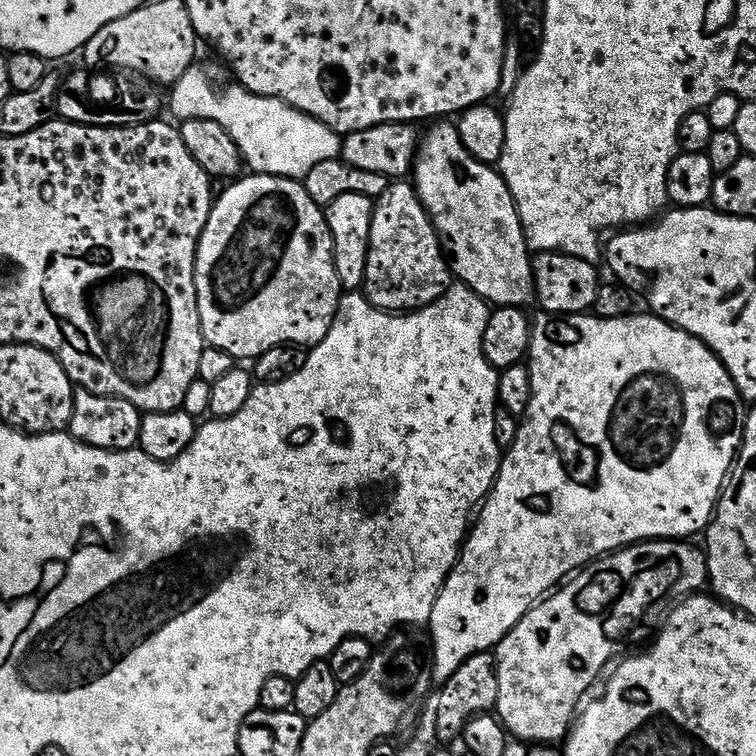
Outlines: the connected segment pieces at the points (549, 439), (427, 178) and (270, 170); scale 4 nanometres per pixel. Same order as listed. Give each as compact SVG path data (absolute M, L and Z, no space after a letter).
M540 314L540 317L532 320L526 367L532 387L528 415L523 417L511 448L503 453L500 472L492 484L492 491L480 505L452 573L446 578L438 594L438 602L434 602L430 643L434 649L434 676L440 682L452 677L454 670L458 670L458 666L462 666L466 658L479 652L492 652L497 648L506 634L510 634L510 630L514 630L514 626L522 622L524 615L535 604L545 599L565 577L575 573L580 567L619 552L629 544L646 540L684 540L692 538L688 536L695 532L703 533L712 522L720 494L732 471L732 465L736 463L736 453L740 451L740 443L744 441L744 416L740 412L742 397L724 363L698 338L694 338L686 330L675 328L660 316L633 314L622 318L602 318L595 314Z
M436 122L429 128L432 129L425 136L423 133L418 144L414 187L422 206L428 211L432 225L440 235L440 246L448 257L451 275L496 308L528 306L528 303L533 303L536 295L536 283L532 277L533 257L524 237L524 222L516 209L512 191L493 165L478 162L478 158L474 158L474 154L462 146L460 129L455 123Z
M193 66L190 70L186 70L186 74L182 74L182 78L178 78L178 82L171 85L169 92L172 93L167 93L166 108L167 111L170 110L177 116L177 118L175 117L177 121L209 120L218 122L218 126L222 126L222 130L226 130L226 134L230 134L230 138L234 138L240 151L240 157L244 159L245 165L253 173L303 181L304 176L310 174L310 170L314 170L314 166L318 166L322 162L341 159L341 133L318 122L313 116L307 116L297 108L290 107L286 102L275 100L269 96L255 96L253 92L248 92L239 86L228 88L225 92L216 92L211 78L200 69L200 66Z

